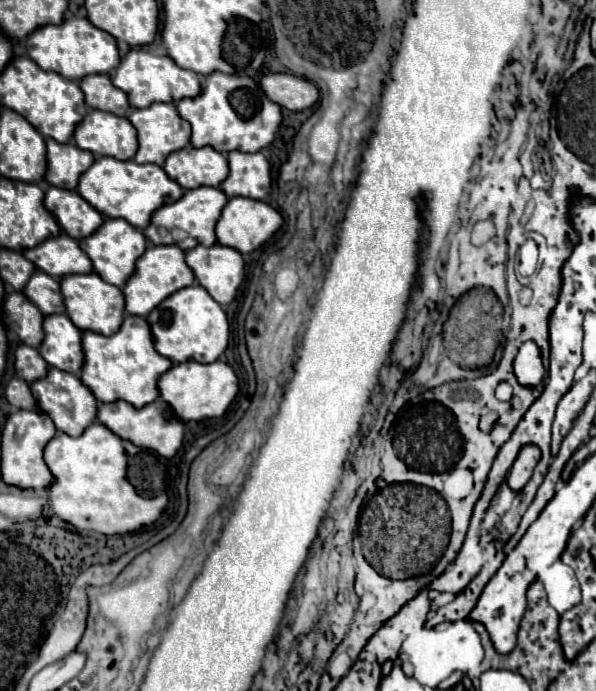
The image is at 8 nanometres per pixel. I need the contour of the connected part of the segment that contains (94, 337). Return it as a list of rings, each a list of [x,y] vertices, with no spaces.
[[[125,316],[121,328],[111,336],[83,332],[83,354],[85,362],[79,378],[93,392],[93,396],[105,404],[125,400],[135,408],[141,408],[157,400],[157,380],[171,366],[171,360],[153,348],[149,324],[141,316]]]

